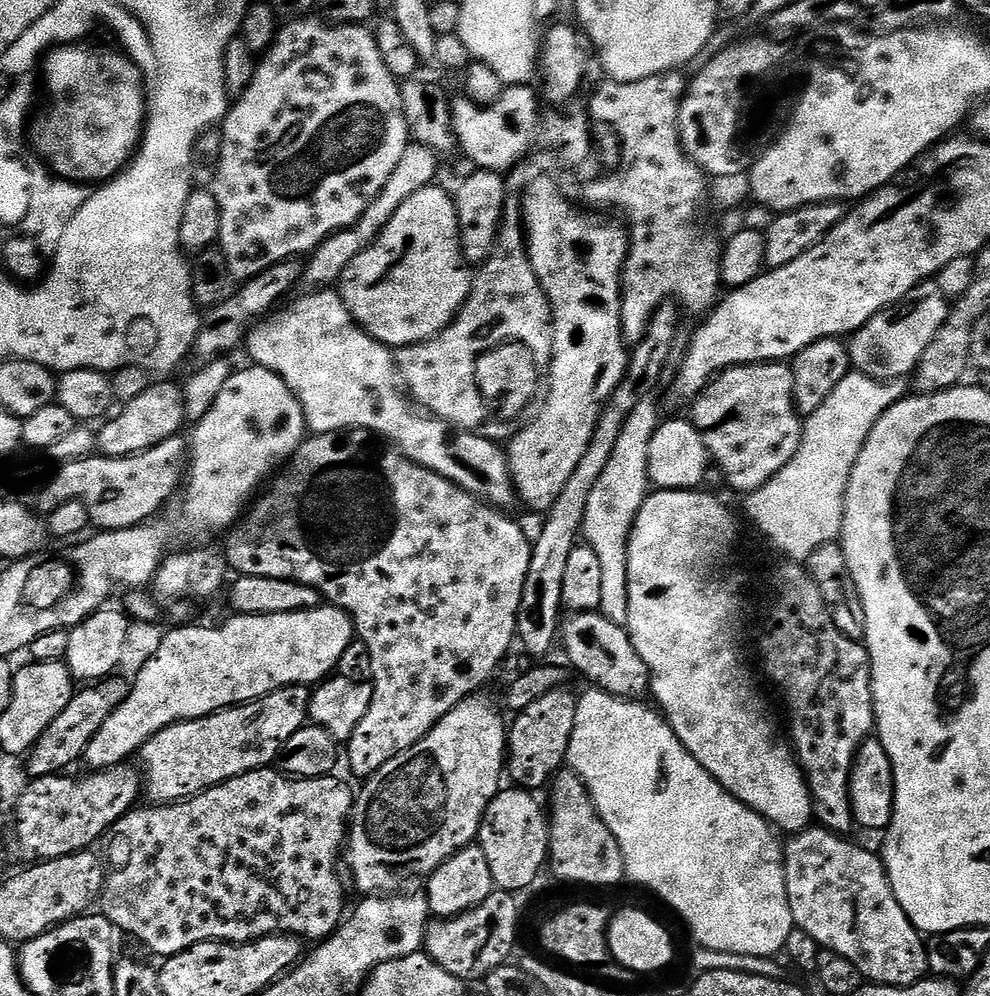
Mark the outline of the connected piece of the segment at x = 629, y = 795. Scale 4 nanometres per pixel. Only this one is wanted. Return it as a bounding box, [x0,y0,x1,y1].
[567,690,793,980]

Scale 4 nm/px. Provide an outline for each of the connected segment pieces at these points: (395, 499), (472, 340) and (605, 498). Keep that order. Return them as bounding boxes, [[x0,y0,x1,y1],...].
[[227,428,533,778],[395,199,552,442],[582,398,662,622]]

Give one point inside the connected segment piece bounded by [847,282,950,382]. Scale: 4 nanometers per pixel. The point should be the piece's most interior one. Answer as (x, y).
(889, 347)

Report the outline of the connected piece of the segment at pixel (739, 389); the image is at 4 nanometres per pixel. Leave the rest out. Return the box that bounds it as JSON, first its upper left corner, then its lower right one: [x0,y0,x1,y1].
[691,362,804,492]

